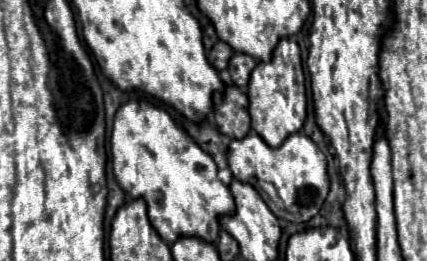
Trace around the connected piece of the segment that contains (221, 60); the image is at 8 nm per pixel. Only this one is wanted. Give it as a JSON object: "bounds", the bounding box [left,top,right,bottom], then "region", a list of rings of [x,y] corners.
{"bounds":[209,42,233,70],"region":[[[217,42],[217,44],[213,46],[213,50],[209,52],[209,62],[211,62],[217,70],[225,70],[231,56],[233,56],[231,46],[227,46],[225,42]]]}

